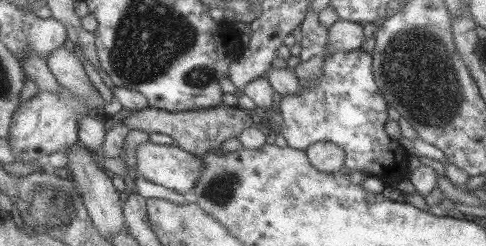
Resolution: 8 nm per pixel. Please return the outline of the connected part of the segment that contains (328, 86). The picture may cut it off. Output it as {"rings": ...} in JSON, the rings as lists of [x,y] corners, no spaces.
{"rings":[[[357,48],[348,52],[339,50],[327,54],[321,66],[322,79],[316,79],[313,83],[300,80],[300,93],[282,96],[273,111],[282,117],[283,123],[279,125],[280,135],[284,137],[289,147],[305,151],[312,143],[332,141],[344,151],[344,167],[349,171],[359,169],[367,177],[375,175],[385,181],[385,187],[395,189],[400,179],[407,179],[405,172],[412,153],[404,142],[390,138],[383,130],[383,124],[387,121],[388,105],[375,85],[371,65],[370,49]]]}

